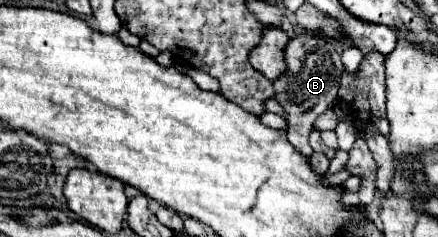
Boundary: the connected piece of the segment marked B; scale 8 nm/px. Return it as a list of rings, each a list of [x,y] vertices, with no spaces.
[[[300,33],[292,37],[284,49],[284,61],[286,71],[274,81],[274,97],[284,109],[284,117],[288,121],[288,141],[296,145],[300,153],[312,155],[312,147],[308,145],[308,133],[316,117],[326,109],[334,107],[344,65],[334,45],[328,39],[320,39],[312,33]]]

